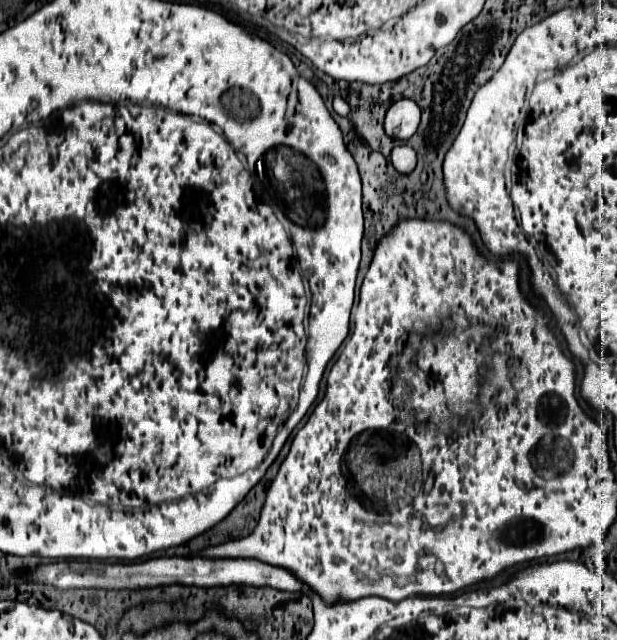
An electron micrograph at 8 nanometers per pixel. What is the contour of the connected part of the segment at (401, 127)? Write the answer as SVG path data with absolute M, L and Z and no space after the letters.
M400 98L394 102L384 118L384 130L396 142L406 142L420 124L420 108L414 100Z

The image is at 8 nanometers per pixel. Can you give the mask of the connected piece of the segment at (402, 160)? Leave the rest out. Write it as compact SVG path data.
M398 144L398 146L394 146L394 150L390 154L390 160L392 160L392 164L398 172L410 174L416 166L416 152L408 144Z

